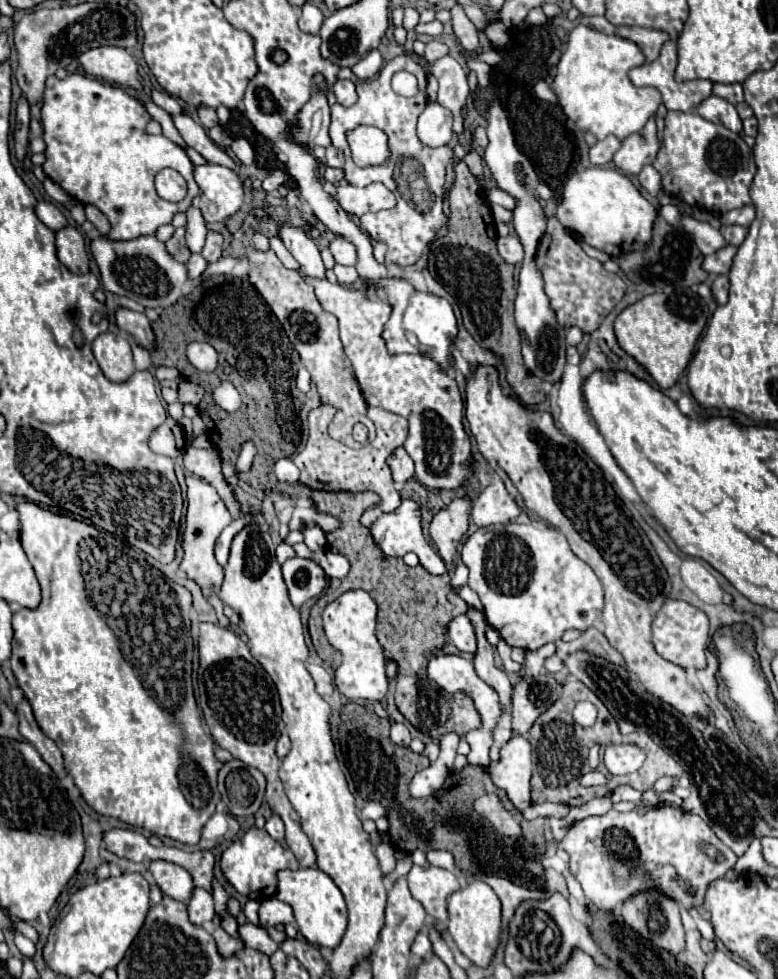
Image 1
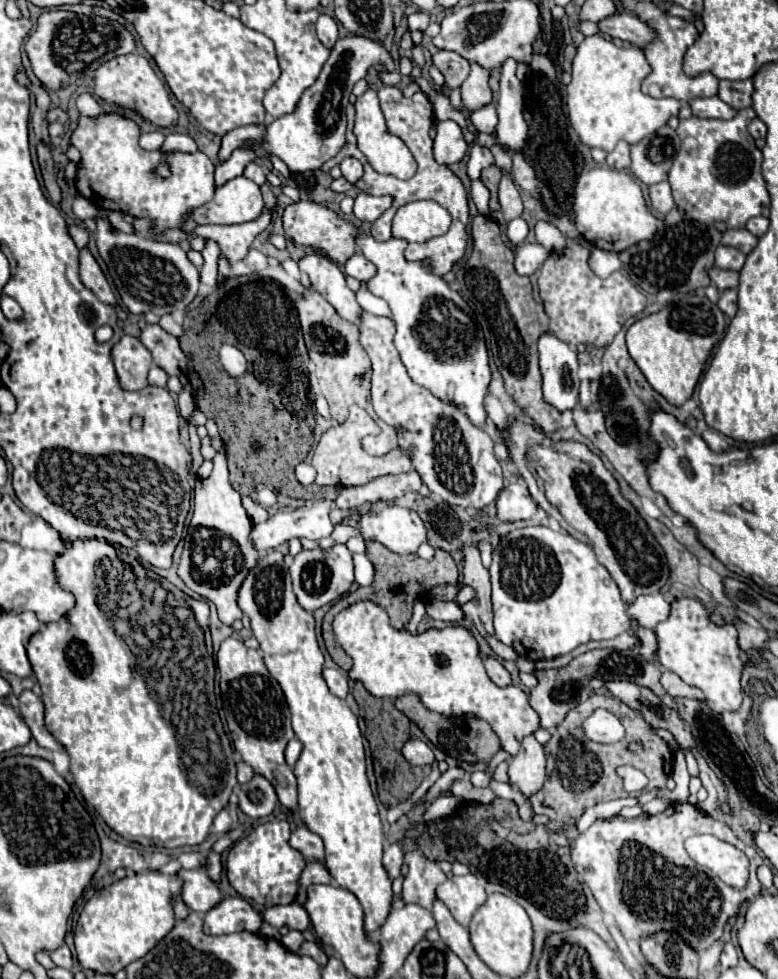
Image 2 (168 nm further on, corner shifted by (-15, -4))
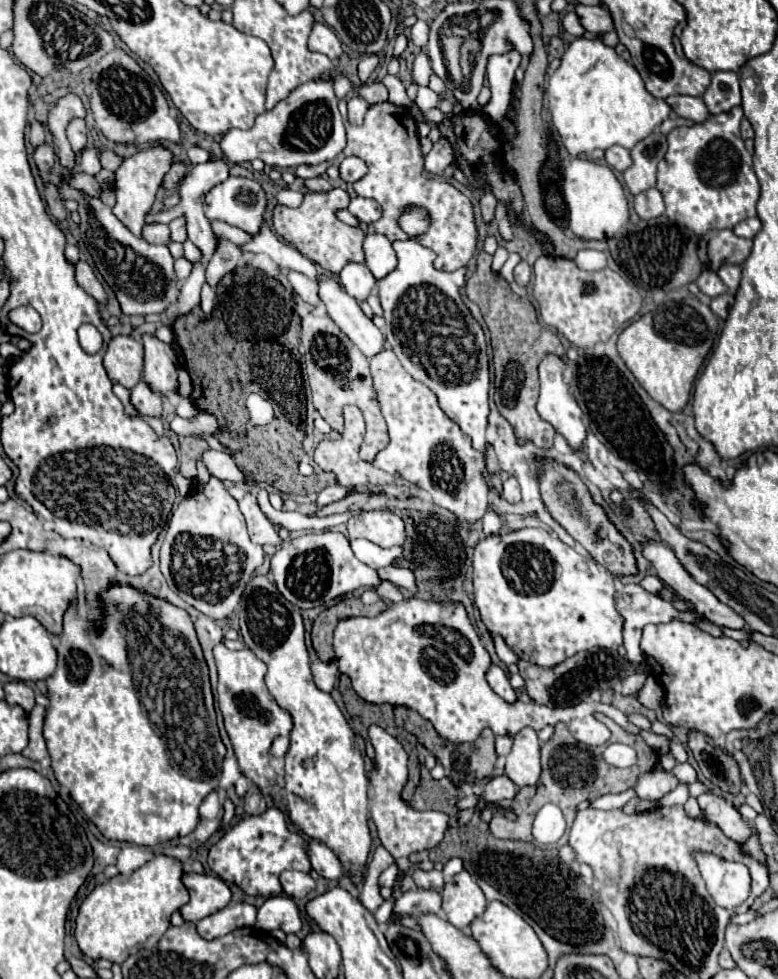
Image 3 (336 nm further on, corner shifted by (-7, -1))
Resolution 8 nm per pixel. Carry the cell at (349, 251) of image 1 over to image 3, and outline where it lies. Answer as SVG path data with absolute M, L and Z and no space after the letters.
M351 262L339 272L339 282L345 292L357 300L365 300L369 292L375 288L375 278L365 262Z

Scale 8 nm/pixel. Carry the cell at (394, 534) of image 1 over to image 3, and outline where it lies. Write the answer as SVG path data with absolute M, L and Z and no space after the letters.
M369 510L361 512L347 522L349 538L365 538L381 548L403 544L405 524L391 510Z

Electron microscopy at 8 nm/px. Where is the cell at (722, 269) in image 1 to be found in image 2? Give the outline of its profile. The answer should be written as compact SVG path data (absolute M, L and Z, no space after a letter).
M713 267L709 271L709 277L711 277L711 283L719 289L719 291L725 291L725 289L735 289L739 285L739 273L735 271L719 271L719 267Z

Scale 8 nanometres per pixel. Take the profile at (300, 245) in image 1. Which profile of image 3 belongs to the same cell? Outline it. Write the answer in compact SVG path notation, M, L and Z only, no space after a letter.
M333 274L317 276L319 298L327 308L333 322L353 340L353 344L367 356L375 356L383 350L383 334L379 328L363 314L355 298L347 296Z

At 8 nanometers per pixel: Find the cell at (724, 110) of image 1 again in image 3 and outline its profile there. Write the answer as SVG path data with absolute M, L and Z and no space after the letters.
M669 96L667 104L677 112L677 116L697 124L703 124L703 120L711 116L703 98L697 98L697 96Z

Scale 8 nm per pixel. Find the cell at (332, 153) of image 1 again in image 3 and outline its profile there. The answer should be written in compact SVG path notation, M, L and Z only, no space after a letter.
M349 156L349 158L345 158L345 160L339 164L339 172L341 172L341 180L353 184L353 182L357 182L359 178L365 176L367 166L365 166L365 162L363 162L361 158Z

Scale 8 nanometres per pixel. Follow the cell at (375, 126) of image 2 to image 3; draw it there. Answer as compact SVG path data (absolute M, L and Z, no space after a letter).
M353 96L353 98L347 102L347 108L349 108L349 122L351 122L351 124L361 124L361 122L363 122L363 116L365 116L365 112L367 112L367 108L369 108L369 104L367 104L363 98Z

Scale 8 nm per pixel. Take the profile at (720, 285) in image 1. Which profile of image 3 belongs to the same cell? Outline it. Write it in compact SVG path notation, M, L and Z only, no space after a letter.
M727 292L727 294L723 294L723 296L711 298L709 308L711 308L719 318L727 318L727 312L729 312L729 306L731 306L731 304L733 304L733 294Z

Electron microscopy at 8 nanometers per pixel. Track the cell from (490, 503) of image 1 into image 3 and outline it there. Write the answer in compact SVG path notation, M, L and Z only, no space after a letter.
M513 476L503 482L503 498L509 504L519 504L521 502L521 490L519 490L519 484L517 484L517 480Z

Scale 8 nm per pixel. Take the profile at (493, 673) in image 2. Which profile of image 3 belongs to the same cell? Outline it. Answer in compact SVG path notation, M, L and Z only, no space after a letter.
M491 664L491 668L487 670L485 676L487 676L487 684L489 684L503 700L507 700L507 702L515 702L515 700L517 700L515 690L511 688L507 674L505 674L497 664Z

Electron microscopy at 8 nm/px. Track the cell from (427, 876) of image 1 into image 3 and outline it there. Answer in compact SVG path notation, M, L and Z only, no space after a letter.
M464 869L449 882L445 882L443 912L447 920L457 928L469 926L471 920L481 916L485 910L487 902L477 884L477 878L478 876Z

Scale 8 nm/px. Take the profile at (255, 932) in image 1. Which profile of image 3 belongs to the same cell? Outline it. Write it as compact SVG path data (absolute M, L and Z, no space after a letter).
M237 902L237 904L227 904L219 912L199 920L197 932L205 940L213 940L219 936L225 936L233 930L245 928L245 926L255 926L257 920L257 908L247 904L247 902Z

